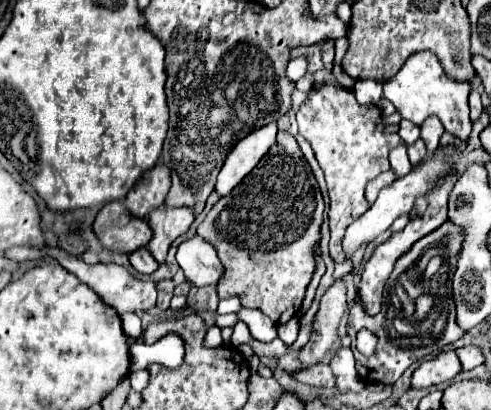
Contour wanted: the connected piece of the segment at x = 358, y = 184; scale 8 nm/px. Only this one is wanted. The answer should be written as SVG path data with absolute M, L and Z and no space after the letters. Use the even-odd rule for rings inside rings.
M334 84L314 86L308 94L308 100L296 114L300 134L310 142L320 168L326 174L328 194L330 194L330 256L334 262L344 260L342 236L344 230L362 214L371 204L364 198L364 188L370 180L390 170L388 154L404 140L398 134L384 134L378 108L362 106L356 102L354 92L336 88Z

